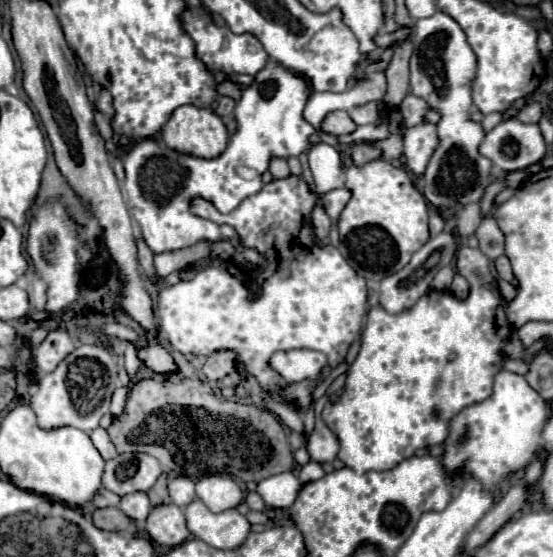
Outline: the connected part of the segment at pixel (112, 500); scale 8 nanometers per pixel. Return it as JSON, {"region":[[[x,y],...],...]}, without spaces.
{"region":[[[101,489],[95,497],[93,497],[93,505],[95,507],[115,507],[119,505],[119,497],[107,489]]]}

